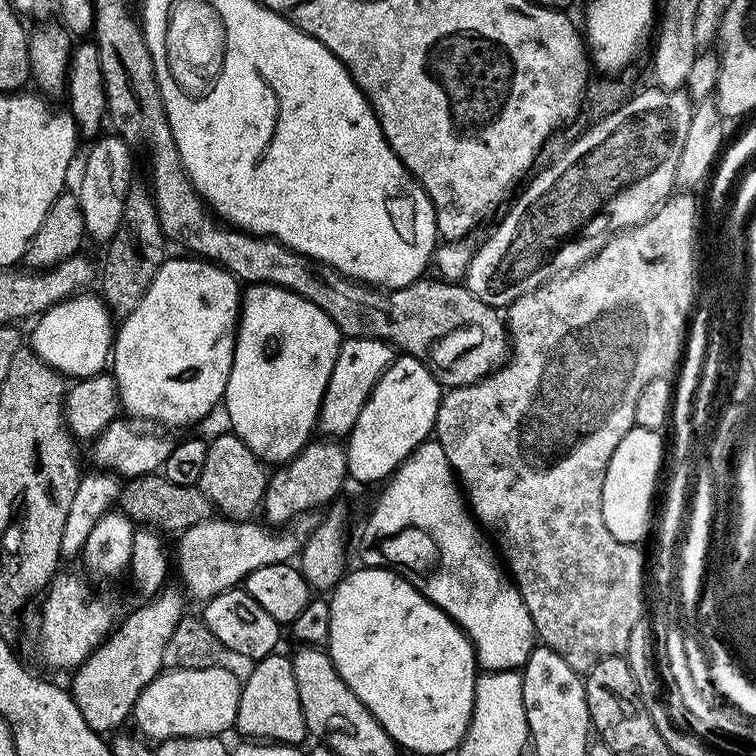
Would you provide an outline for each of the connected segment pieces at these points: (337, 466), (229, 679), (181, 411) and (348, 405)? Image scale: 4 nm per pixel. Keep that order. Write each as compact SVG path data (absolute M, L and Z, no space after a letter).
M318 440L310 442L294 459L277 467L268 479L267 489L260 510L267 525L283 527L298 516L325 507L335 501L344 484L348 480L347 449L334 440Z
M217 666L202 670L170 668L161 672L159 676L155 676L150 686L146 686L142 694L138 694L138 702L132 708L131 719L134 724L136 720L137 726L140 727L139 735L149 741L159 742L183 736L220 736L227 728L235 729L242 680L239 675L236 677L230 669L224 667Z
M203 258L187 259L165 259L158 274L154 274L154 282L150 282L150 290L146 290L142 302L134 306L131 314L123 317L121 324L124 325L121 328L119 325L115 333L110 357L110 372L120 390L121 409L129 417L168 430L210 415L212 407L223 401L234 358L236 325L240 322L241 281L219 264Z
M348 338L341 343L338 358L334 362L334 370L330 373L330 382L326 382L320 407L318 428L321 433L325 432L325 437L347 437L354 422L358 422L358 414L362 414L362 406L366 406L366 398L370 398L378 378L382 378L382 374L392 364L393 359L392 345L381 340Z

